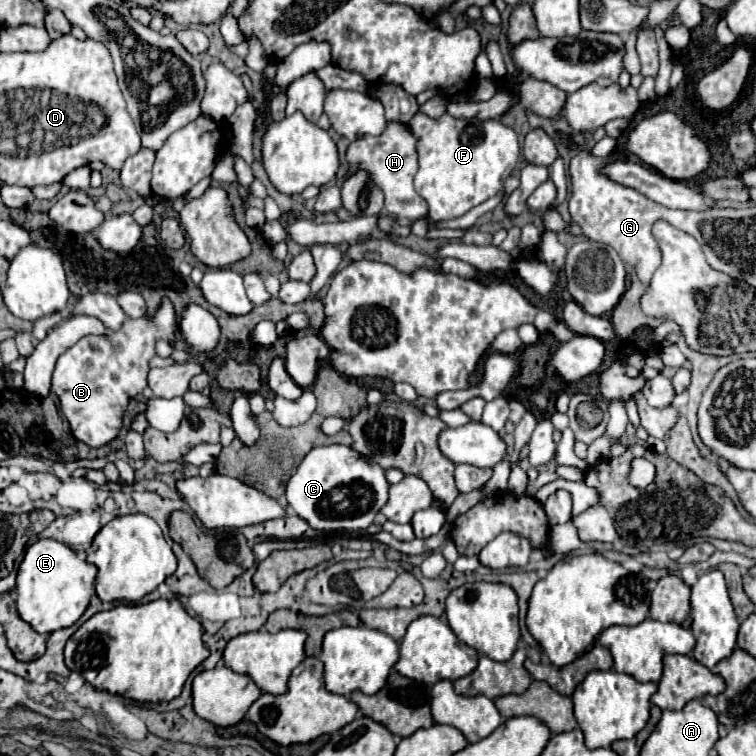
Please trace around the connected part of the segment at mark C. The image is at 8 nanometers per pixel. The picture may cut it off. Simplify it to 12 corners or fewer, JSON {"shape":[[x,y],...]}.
{"shape":[[349,446],[313,448],[287,482],[315,530],[365,530],[385,472]]}

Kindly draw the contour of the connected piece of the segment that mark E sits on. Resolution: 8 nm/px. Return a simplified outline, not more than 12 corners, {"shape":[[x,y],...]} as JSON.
{"shape":[[51,538],[27,548],[17,612],[39,634],[73,626],[97,566]]}

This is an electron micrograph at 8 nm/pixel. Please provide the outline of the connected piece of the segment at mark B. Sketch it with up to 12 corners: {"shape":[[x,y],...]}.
{"shape":[[153,316],[85,336],[59,356],[51,392],[77,440],[117,438],[145,388],[155,342],[179,330]]}

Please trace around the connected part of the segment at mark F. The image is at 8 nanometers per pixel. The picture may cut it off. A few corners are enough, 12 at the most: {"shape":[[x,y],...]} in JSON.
{"shape":[[411,118],[433,220],[495,196],[521,154],[499,120]]}

